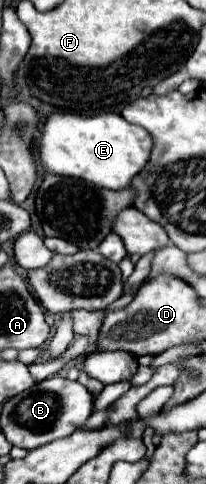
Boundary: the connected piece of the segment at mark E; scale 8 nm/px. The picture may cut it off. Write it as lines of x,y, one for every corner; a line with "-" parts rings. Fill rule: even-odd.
102,112
94,116
52,114
46,118
42,136
36,140
36,146
40,154
40,164
46,172
82,178
86,182
92,182
94,186
102,186
108,190
122,190
122,188
128,188
132,184
132,178
138,176
148,164
150,152
152,152
152,136
142,126
130,124
120,114
114,114
114,112

